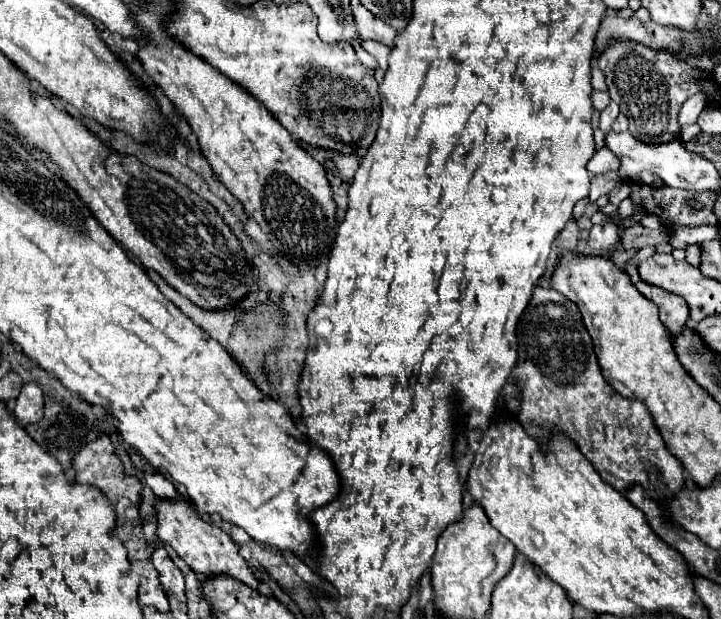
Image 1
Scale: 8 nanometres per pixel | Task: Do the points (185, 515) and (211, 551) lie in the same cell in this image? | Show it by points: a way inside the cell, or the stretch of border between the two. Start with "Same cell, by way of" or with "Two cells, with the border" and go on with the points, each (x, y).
Same cell, by way of (207, 544)

